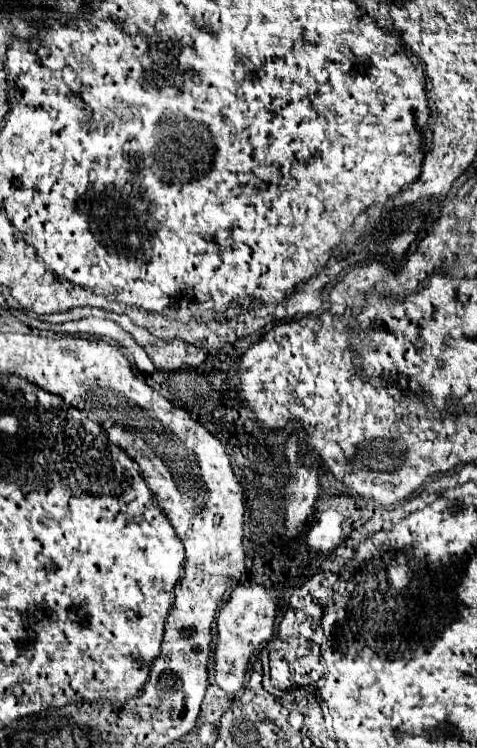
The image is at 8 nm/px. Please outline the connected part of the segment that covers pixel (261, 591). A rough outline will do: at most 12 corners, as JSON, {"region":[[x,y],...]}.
{"region":[[239,584],[217,618],[215,682],[243,688],[271,640],[275,594]]}

